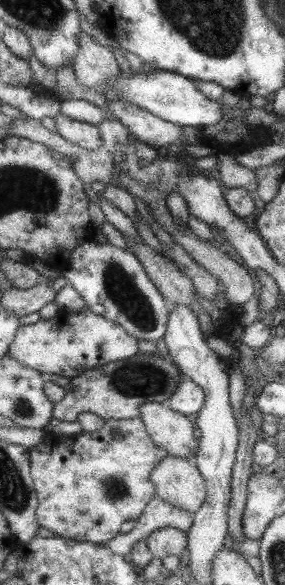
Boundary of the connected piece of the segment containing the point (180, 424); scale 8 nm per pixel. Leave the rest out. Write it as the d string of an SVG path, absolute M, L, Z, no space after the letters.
M145 403L139 406L139 412L139 419L144 423L146 432L149 434L151 441L153 441L155 445L162 447L168 456L189 460L189 457L196 453L198 440L193 434L195 425L192 418L171 411L166 404L159 403Z

